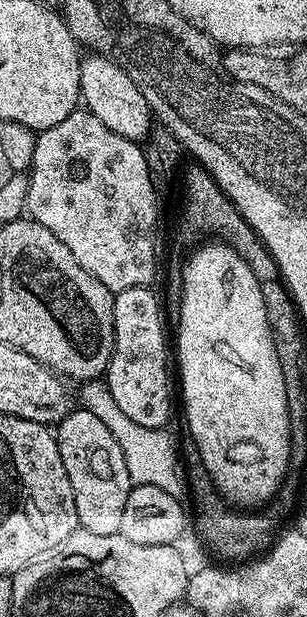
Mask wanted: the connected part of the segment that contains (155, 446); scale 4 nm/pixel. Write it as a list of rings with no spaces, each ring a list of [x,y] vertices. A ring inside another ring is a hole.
[[[105,380],[87,381],[81,386],[81,389],[81,404],[94,412],[96,419],[100,419],[100,423],[104,423],[104,427],[108,427],[108,431],[112,431],[112,439],[116,439],[116,443],[120,443],[120,451],[124,451],[124,459],[128,463],[128,475],[131,482],[134,485],[160,487],[160,491],[168,491],[168,495],[179,499],[185,498],[188,486],[184,466],[180,460],[179,442],[173,441],[166,429],[143,427],[141,423],[128,419],[128,415],[124,415],[124,411],[120,411],[116,399],[112,399],[112,391],[106,385]]]

